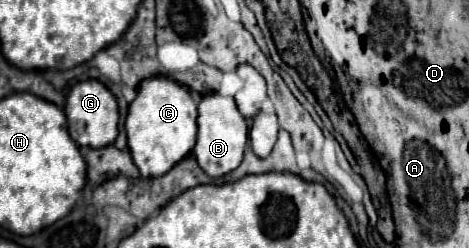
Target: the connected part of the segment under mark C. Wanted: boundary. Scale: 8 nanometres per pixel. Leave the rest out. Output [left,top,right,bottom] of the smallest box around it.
[125,76,197,176]

